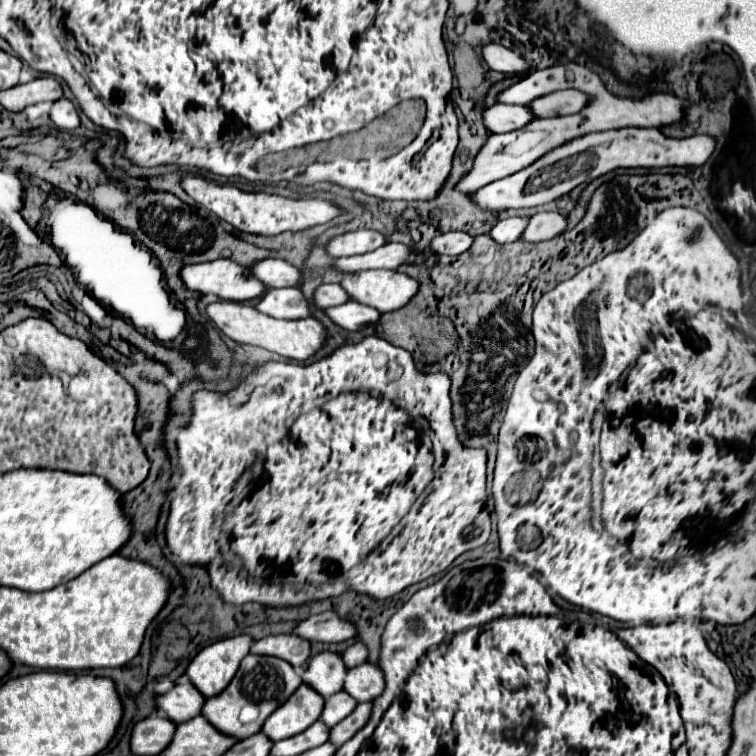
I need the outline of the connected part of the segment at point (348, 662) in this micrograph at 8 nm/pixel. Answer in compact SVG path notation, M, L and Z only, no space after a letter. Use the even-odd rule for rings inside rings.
M355 643L355 645L347 647L345 651L341 651L339 655L341 655L341 659L343 659L345 667L347 667L347 669L353 669L355 665L365 663L365 657L367 657L367 647L365 647L363 643Z

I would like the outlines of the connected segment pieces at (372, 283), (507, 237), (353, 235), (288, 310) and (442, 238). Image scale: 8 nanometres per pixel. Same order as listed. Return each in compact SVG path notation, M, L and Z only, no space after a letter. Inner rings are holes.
M373 269L345 275L341 287L349 293L349 299L387 313L403 307L417 293L419 285L399 271Z
M511 217L511 219L505 219L505 221L499 221L487 235L497 241L497 243L511 243L511 241L517 241L521 231L525 229L525 223L527 219L521 219L521 217Z
M357 229L349 233L341 233L325 245L327 255L331 257L349 257L349 255L359 255L373 251L377 247L385 245L385 237L377 231L367 231L367 229Z
M269 289L257 303L255 309L277 319L303 319L309 317L309 303L303 299L299 289Z
M449 231L449 233L441 233L433 237L427 251L433 255L459 255L467 251L471 243L473 243L471 235L461 231Z

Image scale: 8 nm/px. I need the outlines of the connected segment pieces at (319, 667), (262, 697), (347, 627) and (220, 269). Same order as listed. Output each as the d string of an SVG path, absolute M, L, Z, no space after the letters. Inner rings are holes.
M319 653L307 661L303 683L315 689L319 695L329 697L341 691L343 677L345 667L341 667L341 659L337 659L337 653Z
M247 655L235 677L231 679L231 683L225 687L225 691L221 691L215 697L207 697L203 707L201 707L201 715L221 733L235 737L235 739L245 739L249 735L255 735L261 729L261 723L267 719L267 715L277 709L281 703L285 703L285 699L289 699L289 695L301 685L301 677L293 671L293 667L289 667L289 663L285 663L283 659L273 659L273 657L261 657L261 655ZM245 703L253 703L259 707L259 717L253 723L239 723L239 711Z
M327 611L321 615L313 615L301 623L295 625L291 631L301 639L309 639L311 643L339 643L345 639L355 637L355 627L349 621L343 621L337 617L337 613Z
M231 259L183 265L179 277L187 289L199 291L201 295L211 293L227 301L249 301L265 293L265 285L253 279L247 267L241 267Z

